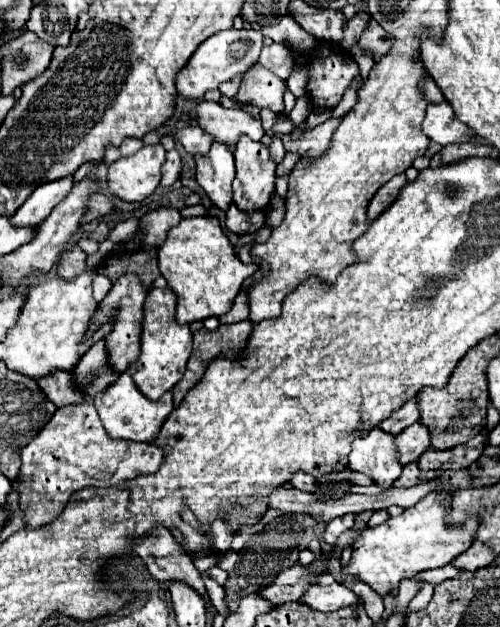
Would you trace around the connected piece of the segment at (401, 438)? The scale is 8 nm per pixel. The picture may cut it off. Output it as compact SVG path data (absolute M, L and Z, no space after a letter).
M420 422L408 426L396 438L398 438L398 462L402 466L416 462L422 456L422 452L428 450L428 444L430 444L430 432Z

